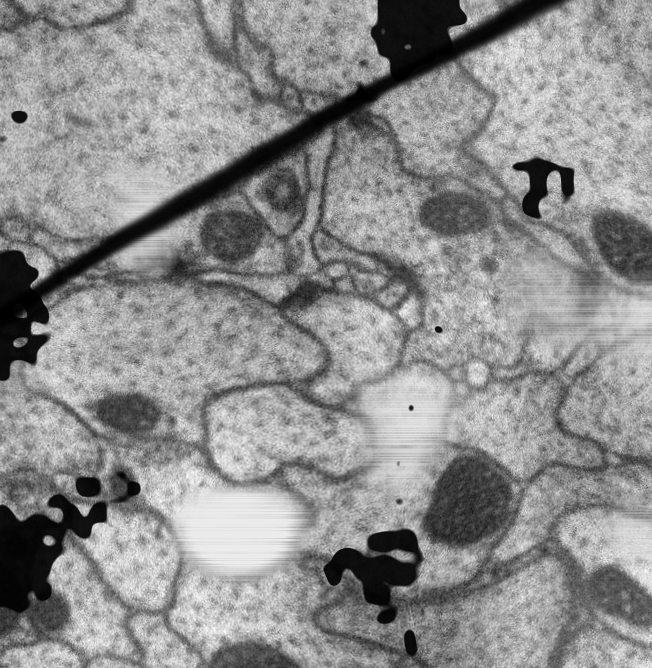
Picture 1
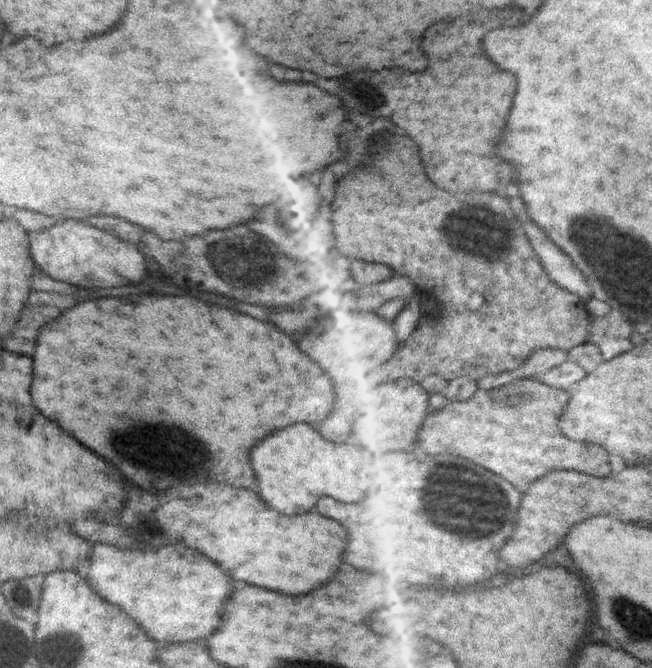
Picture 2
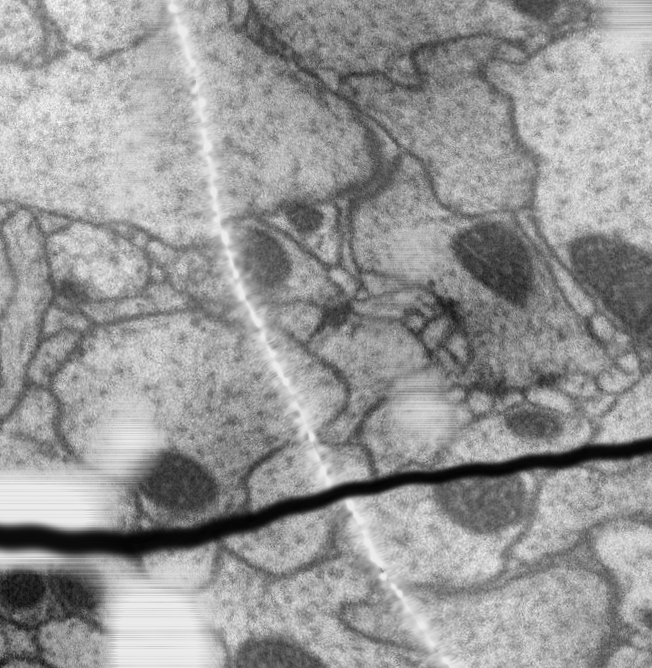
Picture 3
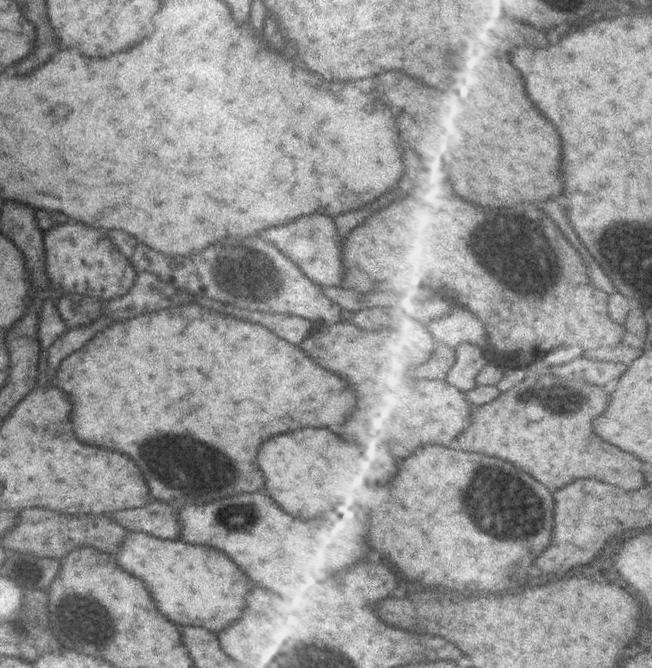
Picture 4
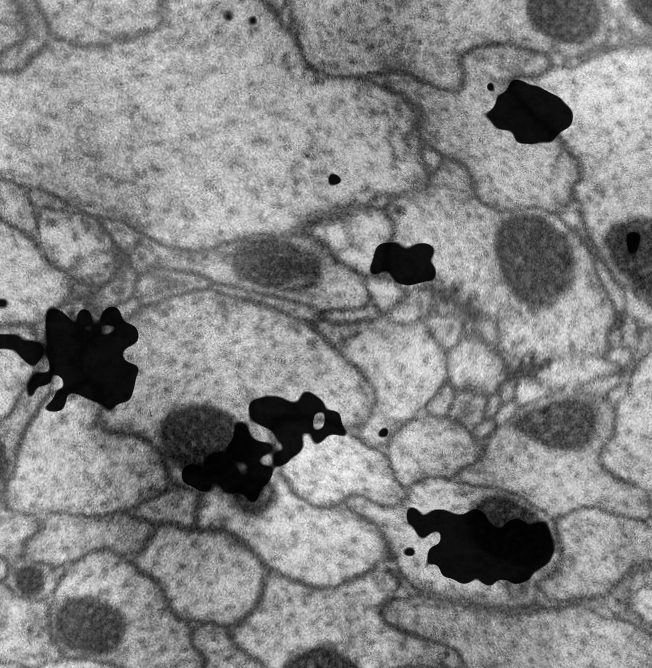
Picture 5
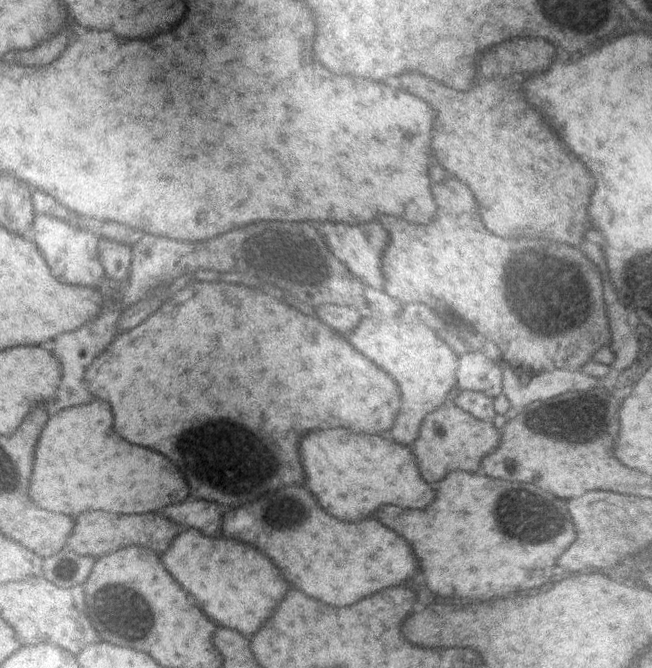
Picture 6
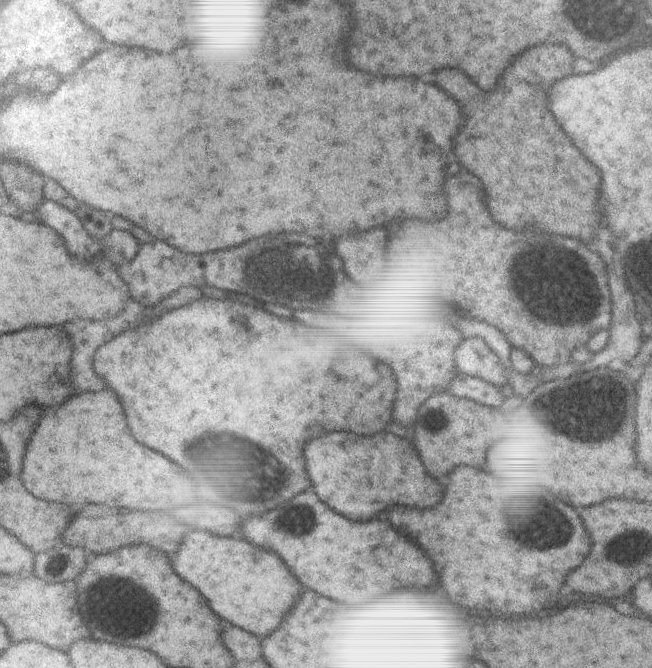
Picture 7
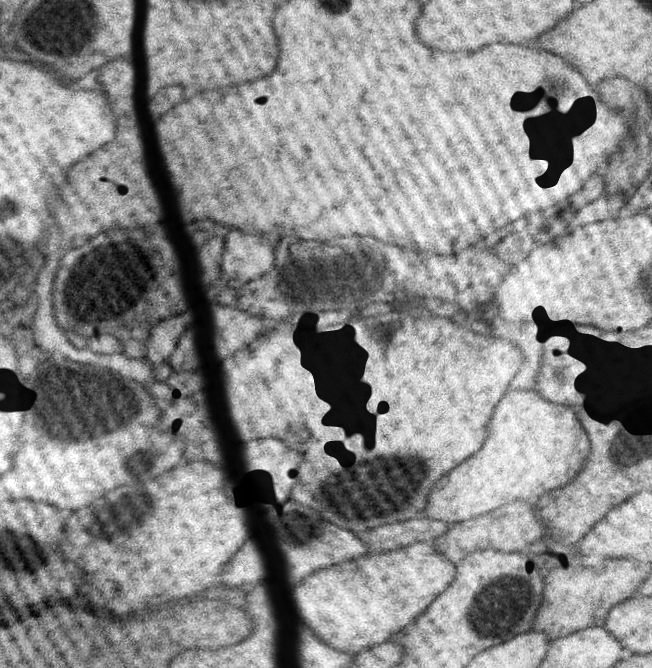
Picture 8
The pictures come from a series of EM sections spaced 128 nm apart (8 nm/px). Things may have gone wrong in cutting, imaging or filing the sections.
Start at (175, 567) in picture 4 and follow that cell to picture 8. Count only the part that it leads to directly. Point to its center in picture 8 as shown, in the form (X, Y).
(378, 594)

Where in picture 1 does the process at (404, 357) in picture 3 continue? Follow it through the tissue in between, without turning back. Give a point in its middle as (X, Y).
(362, 335)

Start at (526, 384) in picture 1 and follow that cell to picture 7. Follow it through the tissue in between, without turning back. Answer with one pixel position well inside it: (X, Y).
(575, 436)

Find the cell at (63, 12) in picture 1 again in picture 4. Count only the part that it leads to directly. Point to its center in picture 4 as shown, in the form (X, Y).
(99, 17)

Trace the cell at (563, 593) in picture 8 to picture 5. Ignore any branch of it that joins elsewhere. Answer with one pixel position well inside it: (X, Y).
(4, 628)

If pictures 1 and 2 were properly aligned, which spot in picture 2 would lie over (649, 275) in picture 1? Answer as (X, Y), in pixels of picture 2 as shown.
(637, 299)

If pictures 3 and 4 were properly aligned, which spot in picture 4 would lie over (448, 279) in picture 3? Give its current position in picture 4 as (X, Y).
(446, 269)

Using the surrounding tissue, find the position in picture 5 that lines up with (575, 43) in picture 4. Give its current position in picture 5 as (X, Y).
(567, 67)

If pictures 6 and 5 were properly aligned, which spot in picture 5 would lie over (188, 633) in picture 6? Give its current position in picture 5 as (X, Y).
(176, 637)

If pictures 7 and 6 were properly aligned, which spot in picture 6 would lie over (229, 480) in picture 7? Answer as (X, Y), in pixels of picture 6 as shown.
(235, 474)

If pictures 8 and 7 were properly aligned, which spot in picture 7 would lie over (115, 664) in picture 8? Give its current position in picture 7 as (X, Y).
(546, 667)

